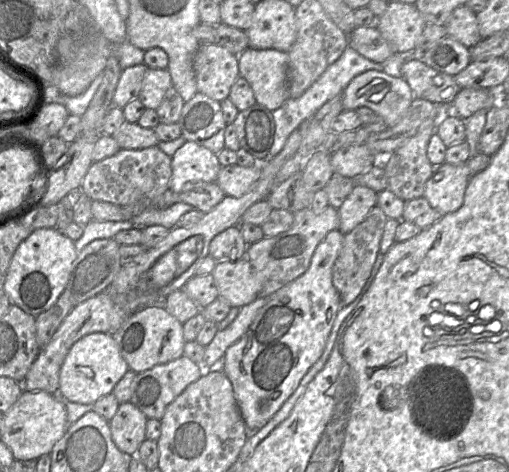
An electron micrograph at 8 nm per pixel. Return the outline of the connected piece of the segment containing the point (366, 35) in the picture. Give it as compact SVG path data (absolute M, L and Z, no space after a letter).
M357 26L348 34L348 43L359 54L378 63L395 53L375 26Z

